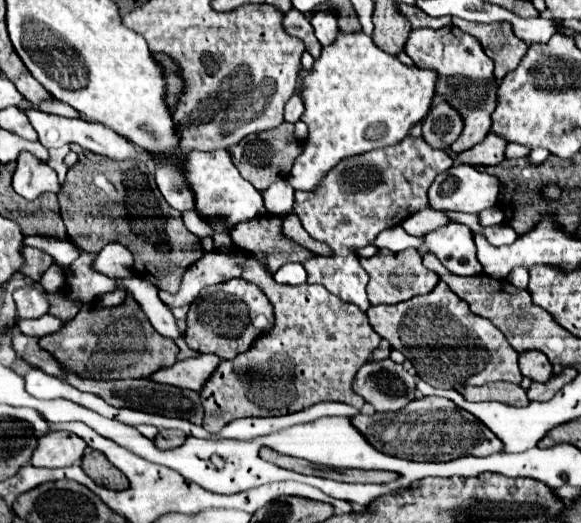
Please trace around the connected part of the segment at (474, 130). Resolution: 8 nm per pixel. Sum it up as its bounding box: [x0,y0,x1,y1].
[404,25,498,153]

